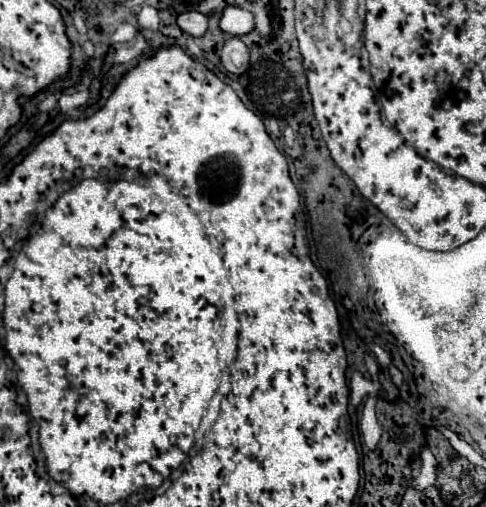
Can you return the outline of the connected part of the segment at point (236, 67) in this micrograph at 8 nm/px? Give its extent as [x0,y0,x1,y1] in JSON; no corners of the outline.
[221,38,249,75]

